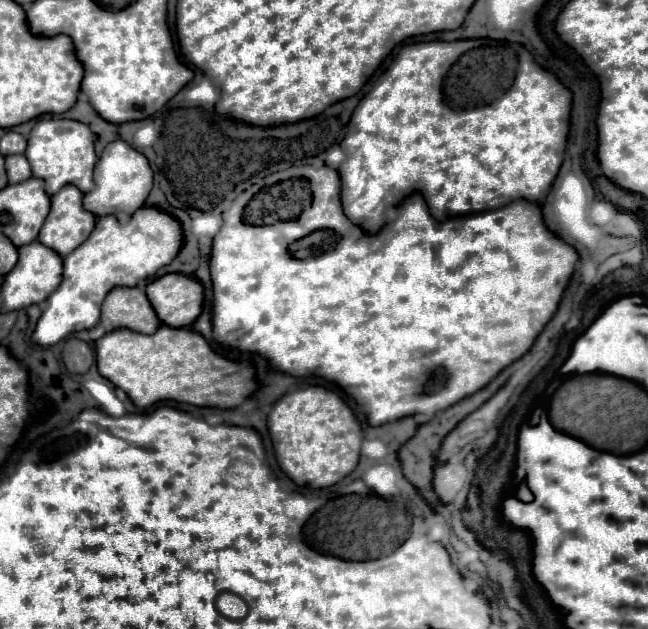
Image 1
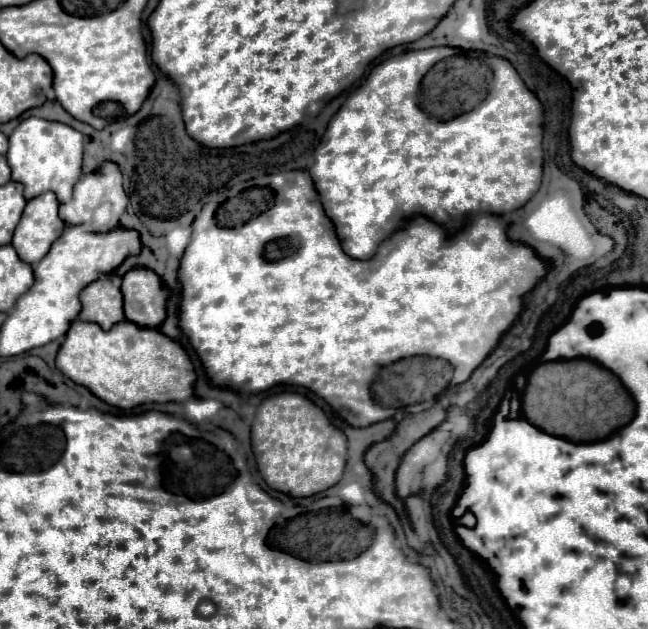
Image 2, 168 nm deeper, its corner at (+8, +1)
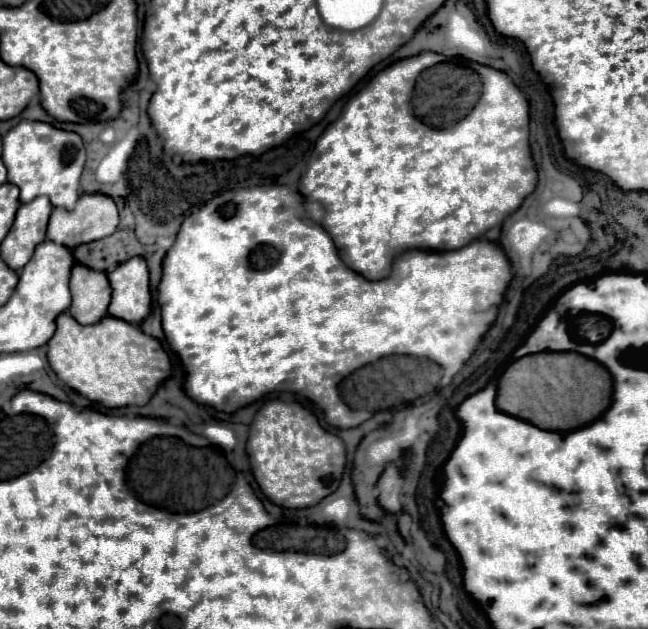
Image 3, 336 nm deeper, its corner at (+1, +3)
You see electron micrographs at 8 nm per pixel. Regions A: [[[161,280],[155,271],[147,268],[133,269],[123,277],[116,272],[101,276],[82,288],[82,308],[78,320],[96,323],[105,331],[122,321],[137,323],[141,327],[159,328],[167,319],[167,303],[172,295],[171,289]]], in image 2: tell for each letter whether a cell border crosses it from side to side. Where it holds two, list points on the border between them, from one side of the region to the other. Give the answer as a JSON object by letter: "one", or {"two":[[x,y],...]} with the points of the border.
{"A":{"two":[[122,277],[120,291],[126,320]]}}

